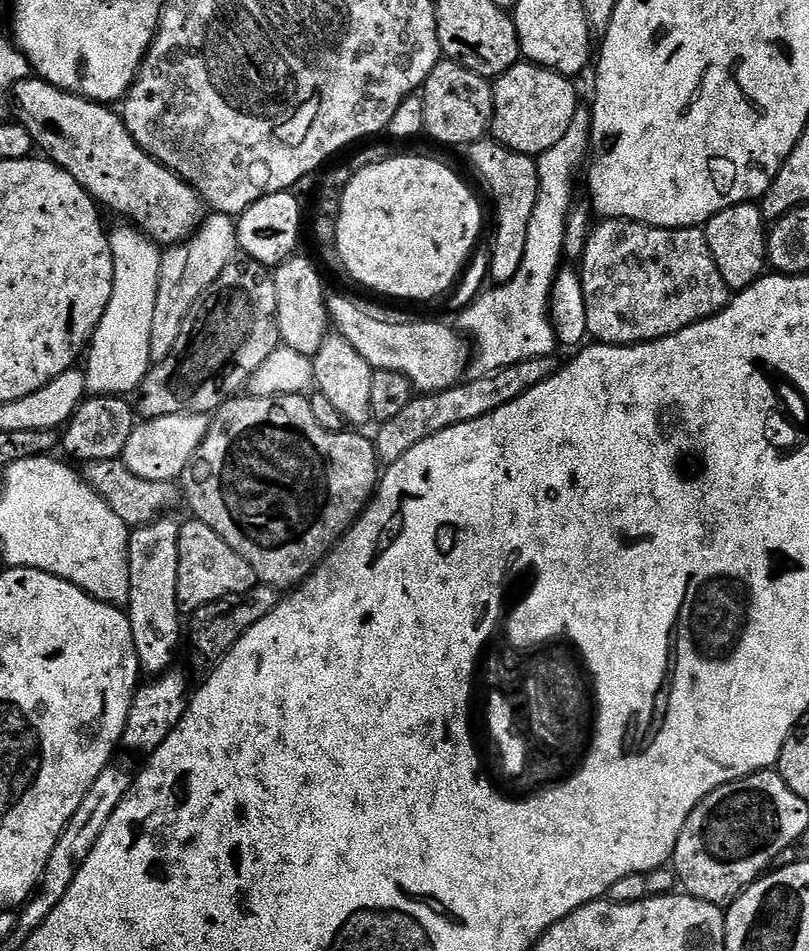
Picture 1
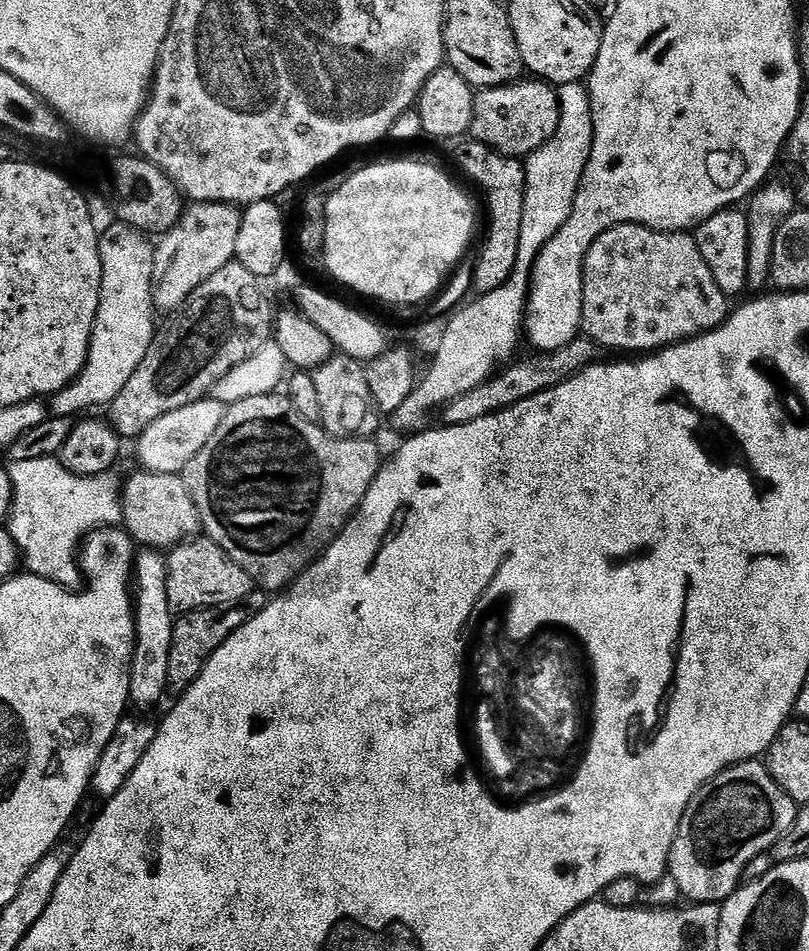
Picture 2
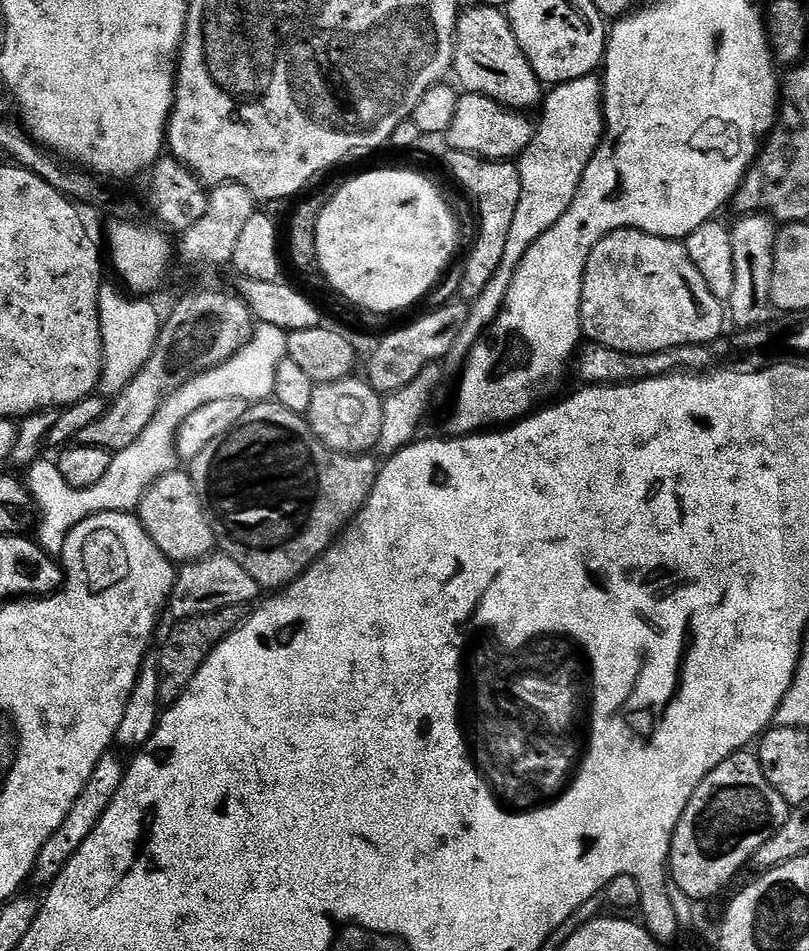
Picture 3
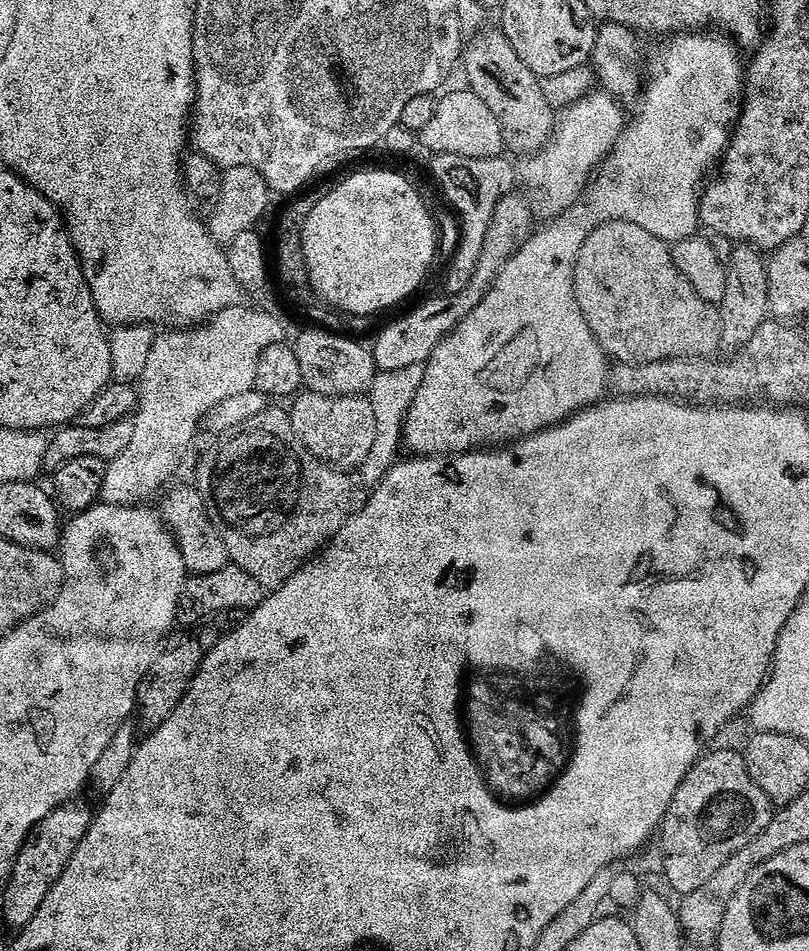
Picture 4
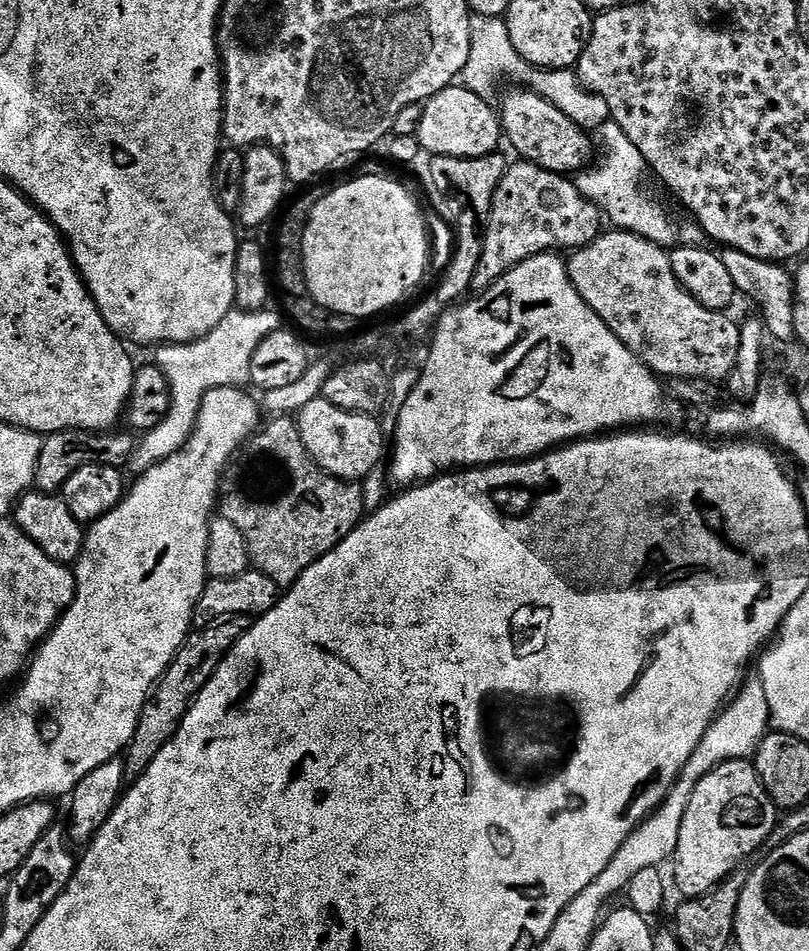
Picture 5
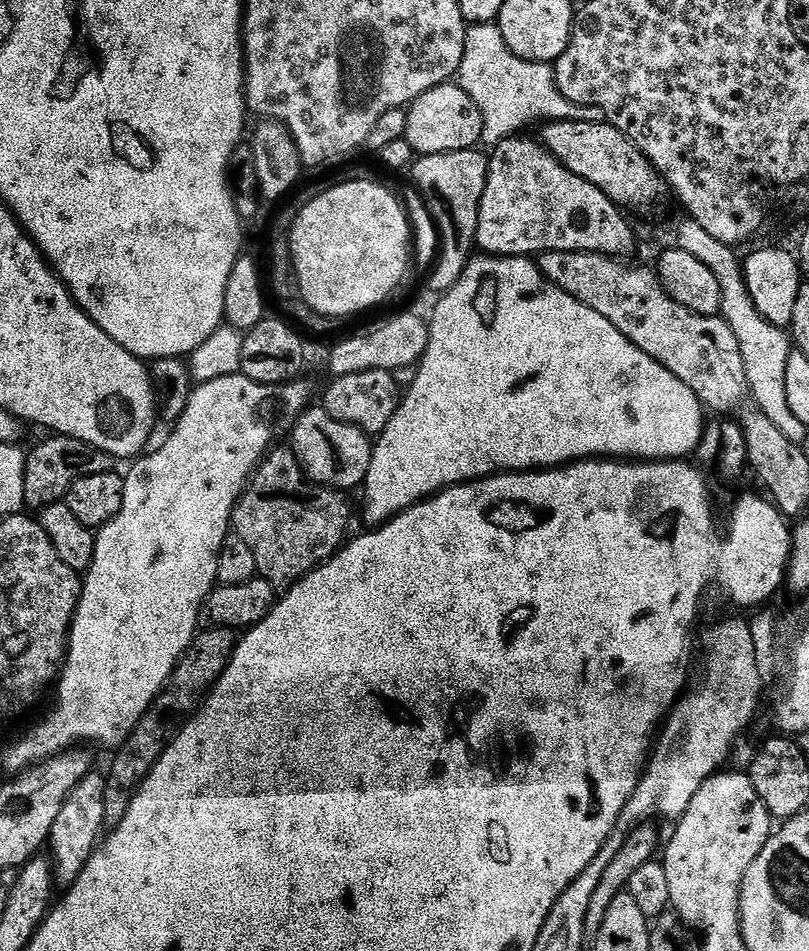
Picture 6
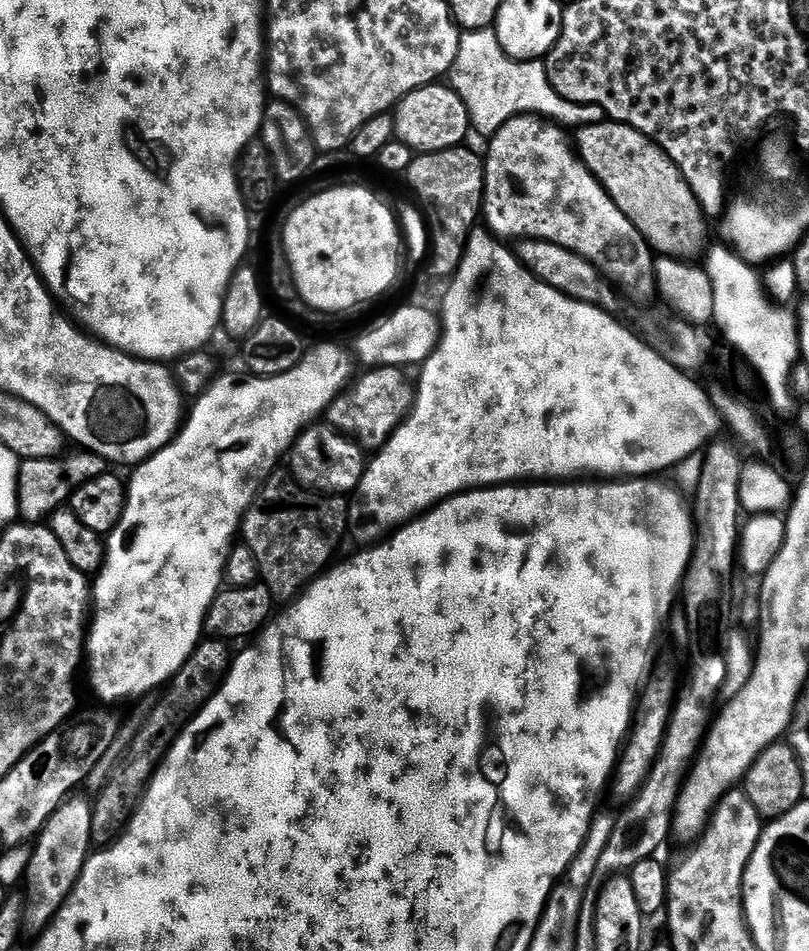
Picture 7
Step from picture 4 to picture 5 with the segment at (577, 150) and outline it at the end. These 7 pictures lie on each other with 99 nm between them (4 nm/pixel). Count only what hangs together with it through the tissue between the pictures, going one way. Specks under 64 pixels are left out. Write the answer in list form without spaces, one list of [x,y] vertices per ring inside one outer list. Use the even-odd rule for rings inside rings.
[[[608,122],[599,129],[598,144],[604,147],[604,153],[587,170],[581,171],[575,177],[574,183],[581,194],[592,201],[606,217],[613,229],[638,234],[650,242],[654,242],[665,250],[677,246],[685,248],[702,248],[709,243],[708,236],[695,222],[675,224],[662,197],[656,193],[657,185],[644,184],[650,180],[648,163],[642,158],[638,146],[622,134],[618,125]],[[597,163],[597,164],[596,164]],[[596,164],[596,165],[595,165]],[[593,167],[593,168],[592,168]],[[592,168],[592,169],[591,169]],[[589,171],[589,172],[588,172]],[[656,187],[656,188],[655,188]]]

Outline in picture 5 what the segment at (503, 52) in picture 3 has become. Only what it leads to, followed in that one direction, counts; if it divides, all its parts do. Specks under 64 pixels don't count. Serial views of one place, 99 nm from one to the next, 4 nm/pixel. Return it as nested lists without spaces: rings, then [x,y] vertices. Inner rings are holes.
[[[516,86],[511,90],[513,92],[506,93],[504,101],[498,104],[498,115],[503,139],[517,152],[515,155],[551,172],[579,173],[593,159],[593,137],[591,140],[588,137],[591,135],[585,129],[579,128],[574,121],[566,118],[566,114],[562,114],[558,106],[546,102],[546,98],[542,98],[537,92],[523,86]]]

